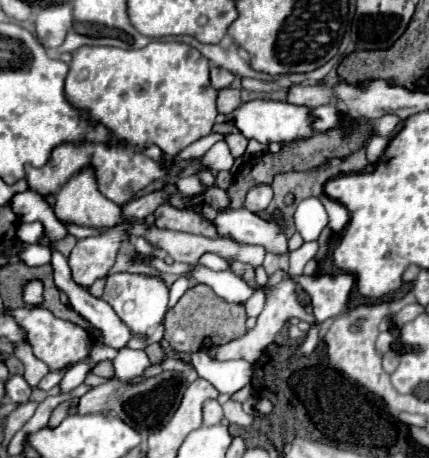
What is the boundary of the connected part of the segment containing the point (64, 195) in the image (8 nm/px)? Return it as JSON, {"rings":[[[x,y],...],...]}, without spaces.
{"rings":[[[86,166],[80,172],[76,172],[58,192],[56,196],[56,206],[54,206],[54,214],[60,222],[74,222],[74,224],[82,224],[82,226],[92,226],[92,228],[110,228],[116,226],[122,216],[120,216],[122,208],[114,202],[110,202],[96,184],[96,176],[94,176],[94,168]]]}

